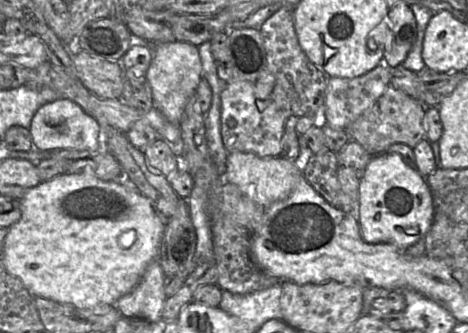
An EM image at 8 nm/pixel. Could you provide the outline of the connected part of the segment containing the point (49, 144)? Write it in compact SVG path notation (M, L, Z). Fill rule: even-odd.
M60 98L41 106L34 114L28 130L34 149L38 151L62 149L99 150L99 124L94 118L86 114L80 106L68 99Z

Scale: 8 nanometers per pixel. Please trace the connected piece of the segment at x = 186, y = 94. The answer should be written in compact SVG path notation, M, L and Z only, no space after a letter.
M186 41L150 43L152 61L145 77L148 80L156 107L171 123L180 126L180 120L189 98L196 92L202 78L198 47Z

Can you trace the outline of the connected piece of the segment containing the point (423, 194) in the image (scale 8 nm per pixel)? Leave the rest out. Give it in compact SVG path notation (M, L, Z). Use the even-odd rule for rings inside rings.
M396 152L371 155L358 186L357 222L361 238L368 243L392 243L405 250L427 233L432 220L433 199L425 177L407 165Z

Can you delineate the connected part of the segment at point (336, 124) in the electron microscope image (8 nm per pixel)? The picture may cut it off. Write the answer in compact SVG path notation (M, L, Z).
M379 64L369 72L355 78L326 76L323 123L335 129L345 129L371 108L390 85L390 67Z

